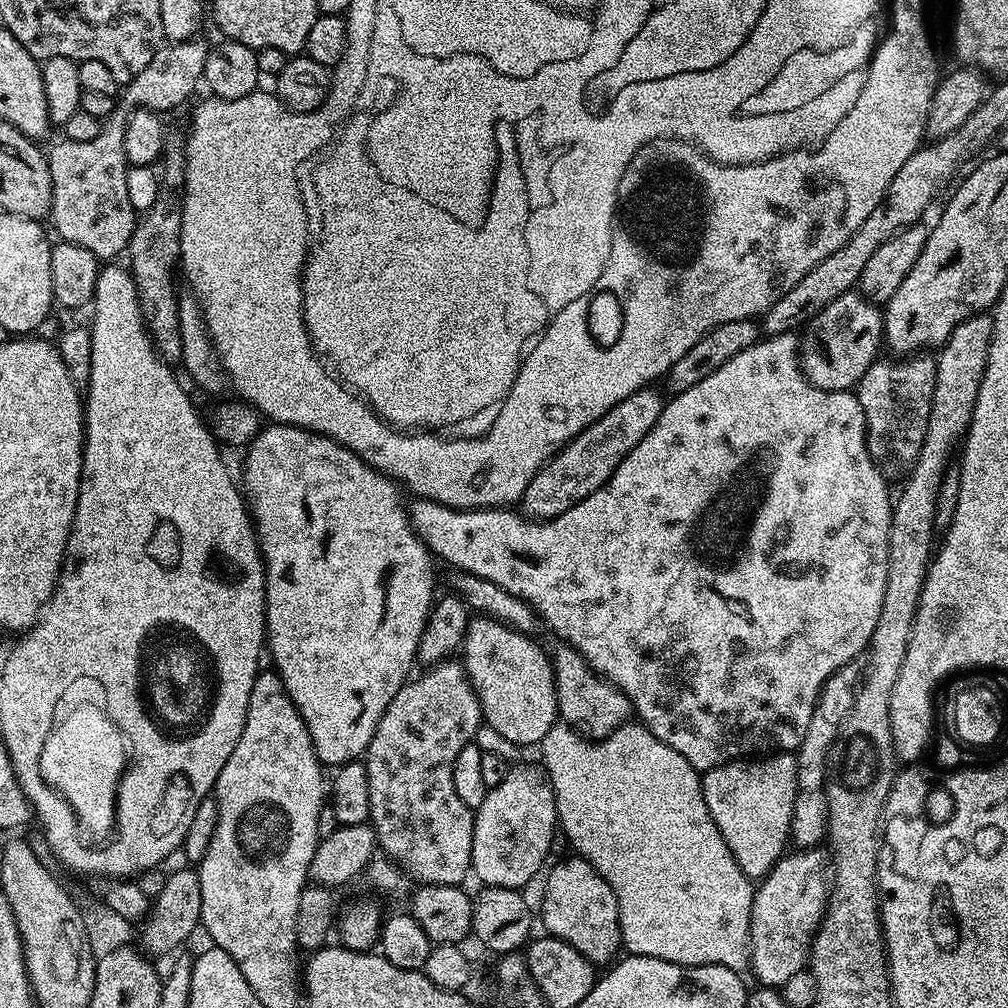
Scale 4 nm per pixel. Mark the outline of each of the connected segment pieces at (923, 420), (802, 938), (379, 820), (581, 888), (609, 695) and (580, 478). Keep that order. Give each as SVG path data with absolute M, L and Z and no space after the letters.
M928 354L892 359L896 360L880 358L868 367L866 374L862 374L856 385L854 395L866 418L868 453L873 460L885 469L908 470L916 463L922 442L926 438L926 426L930 422L930 406L934 398L936 361Z
M823 847L792 850L781 856L780 861L768 871L755 885L752 894L752 909L750 910L750 938L748 939L748 955L750 957L750 972L757 976L759 983L766 988L779 990L794 974L805 971L810 960L812 937L828 906L830 891L830 876L826 869L830 864L830 856Z
M449 658L431 665L425 672L428 672L425 676L409 679L398 694L394 694L362 757L370 778L370 823L376 831L379 851L397 860L392 862L401 869L404 867L416 882L460 886L472 872L476 818L473 809L468 808L466 802L458 798L458 790L454 790L454 758L458 758L462 746L475 741L484 715L463 663Z
M571 859L560 860L547 869L548 881L544 884L540 912L538 908L539 919L540 916L544 919L543 931L557 936L562 942L570 942L570 946L574 946L574 950L578 950L593 966L611 965L622 948L614 890L610 890L608 883L586 861Z
M563 642L557 645L556 649L551 649L550 655L552 673L556 679L556 710L559 719L593 742L604 739L629 723L633 711L626 694L597 674L578 650Z
M655 387L639 388L630 398L622 398L618 406L606 410L598 422L594 422L582 434L573 438L566 447L560 449L551 460L548 460L530 478L530 486L526 486L522 501L523 515L533 520L549 520L582 502L594 490L598 490L614 474L614 470L646 438L650 426L658 422L666 403L665 397L655 392Z

